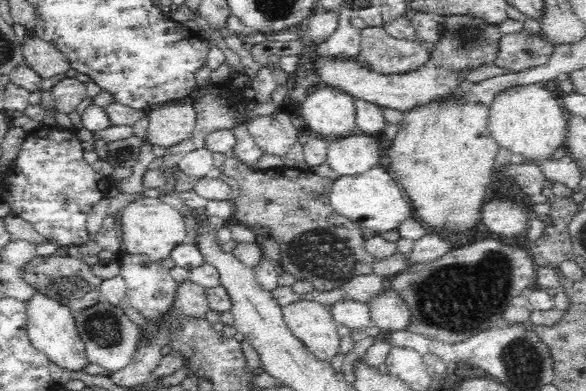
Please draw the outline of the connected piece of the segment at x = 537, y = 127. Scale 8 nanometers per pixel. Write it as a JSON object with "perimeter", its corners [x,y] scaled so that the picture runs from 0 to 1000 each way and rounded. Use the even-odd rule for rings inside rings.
{"perimeter":[[[923,217],[879,223],[867,238],[852,243],[838,271],[834,332],[840,353],[853,371],[898,407],[898,417],[920,422],[947,396],[951,376],[964,373],[969,307],[964,286],[947,256],[945,238]]]}

